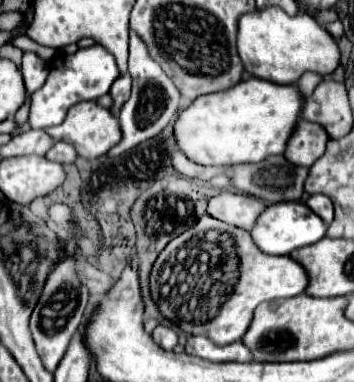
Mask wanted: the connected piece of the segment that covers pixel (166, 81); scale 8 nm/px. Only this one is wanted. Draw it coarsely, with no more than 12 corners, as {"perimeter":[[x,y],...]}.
{"perimeter":[[130,32],[132,96],[118,112],[122,142],[160,134],[182,96]]}

